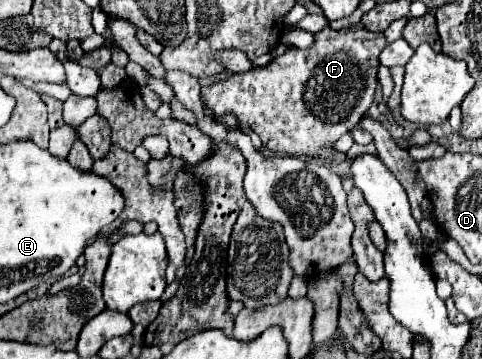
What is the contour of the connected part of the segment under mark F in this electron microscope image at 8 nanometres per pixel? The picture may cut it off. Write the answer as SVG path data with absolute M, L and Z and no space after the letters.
M326 26L314 34L312 48L290 48L266 68L250 68L226 82L202 88L202 98L216 116L234 112L238 122L248 124L272 152L308 154L342 162L346 156L332 150L332 144L352 130L370 108L378 84L378 56L384 46L386 38L382 32L364 28L336 32Z

